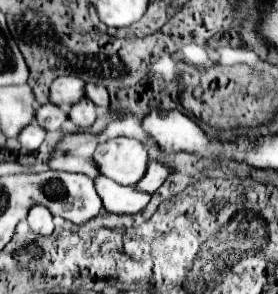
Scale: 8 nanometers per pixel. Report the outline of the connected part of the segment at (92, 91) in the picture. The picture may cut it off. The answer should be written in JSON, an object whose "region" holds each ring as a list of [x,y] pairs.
{"region":[[[88,84],[88,86],[86,86],[86,96],[88,96],[96,106],[108,108],[108,104],[110,104],[110,96],[108,96],[108,90],[106,90],[104,86]]]}

